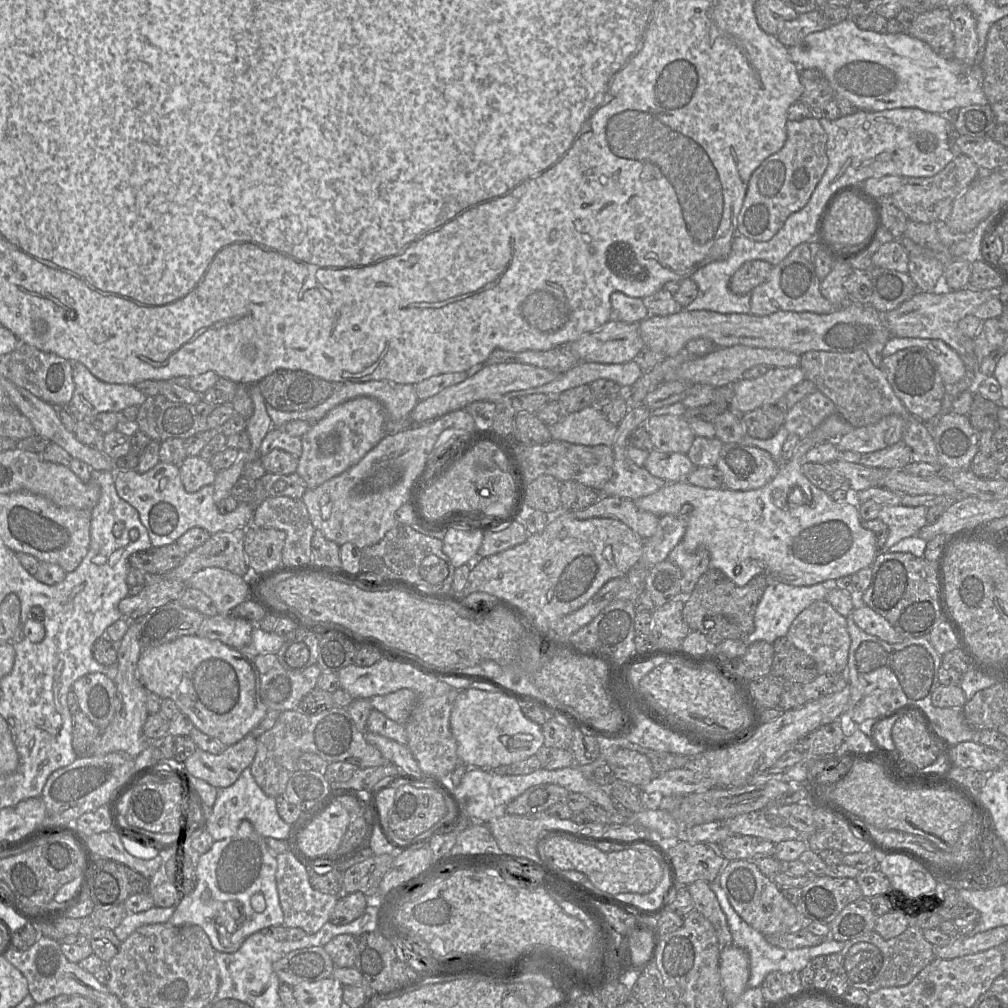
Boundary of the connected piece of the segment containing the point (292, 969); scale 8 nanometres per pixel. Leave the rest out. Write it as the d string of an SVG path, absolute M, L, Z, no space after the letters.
M321 946L292 951L273 964L279 981L291 987L332 977L335 967L331 956Z

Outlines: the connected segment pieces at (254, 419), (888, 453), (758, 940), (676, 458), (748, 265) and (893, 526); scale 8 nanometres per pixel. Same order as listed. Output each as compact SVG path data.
M258 384L244 386L248 387L248 393L254 405L254 412L247 419L245 430L250 439L251 450L258 451L263 438L273 427L272 420L266 412L266 401L261 394Z
M900 440L884 449L863 454L859 463L874 468L904 469L911 461L911 448L904 441Z
M716 882L709 883L711 889L719 902L719 905L726 916L727 923L732 935L733 945L744 950L749 957L750 977L748 980L749 988L761 987L767 975L771 972L780 972L786 975L791 972L800 972L809 963L818 956L828 956L831 954L839 954L844 948L845 942L840 942L827 937L823 943L813 947L806 947L801 949L784 949L769 944L764 935L748 925L733 909L728 901L726 894L721 888L720 884Z
M649 450L644 467L653 475L667 483L686 480L695 465L685 453Z
M763 260L745 262L731 277L729 289L736 295L745 295L769 277L773 265Z
M895 505L882 506L879 519L888 526L888 538L880 550L887 551L900 540L914 536L928 524L927 507Z

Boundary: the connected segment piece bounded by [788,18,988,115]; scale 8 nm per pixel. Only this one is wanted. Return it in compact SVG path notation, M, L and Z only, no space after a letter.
M848 18L824 30L808 34L799 45L789 48L788 52L800 69L819 70L835 95L846 98L860 111L878 112L908 107L940 115L952 115L970 104L988 104L983 90L983 71L978 62L966 65L954 58L943 58L928 44L905 31L880 34L873 30L862 30L856 25L854 18Z

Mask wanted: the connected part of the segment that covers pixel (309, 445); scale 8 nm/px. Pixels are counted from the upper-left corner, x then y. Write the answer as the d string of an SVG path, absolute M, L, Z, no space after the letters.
M357 397L336 406L301 437L302 453L296 472L308 489L318 487L358 463L386 434L386 423L385 408L375 398Z

